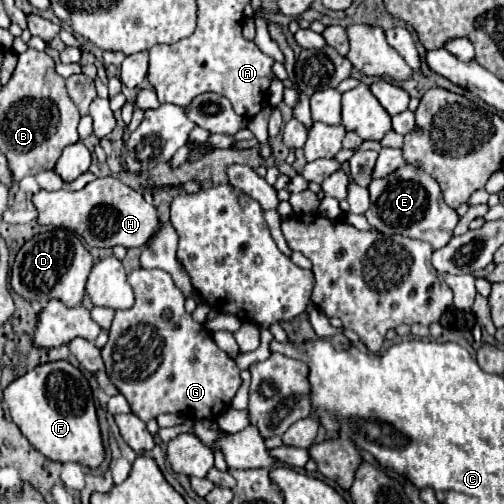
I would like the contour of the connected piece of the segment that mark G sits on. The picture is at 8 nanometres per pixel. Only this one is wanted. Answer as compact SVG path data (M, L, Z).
M138 268L128 276L134 290L136 304L130 310L118 310L112 320L108 342L102 348L102 360L106 374L120 394L128 400L130 410L144 422L158 414L180 414L186 418L218 418L232 402L240 388L240 370L234 360L222 352L212 334L184 310L184 294L172 284L168 272Z

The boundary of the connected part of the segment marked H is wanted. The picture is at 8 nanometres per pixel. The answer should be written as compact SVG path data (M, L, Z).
M106 176L96 178L86 184L82 190L72 192L60 188L56 192L36 192L34 206L38 210L38 222L42 226L60 226L82 236L88 246L96 248L140 248L146 246L148 240L158 232L160 216L158 210L144 200L144 196L130 186L122 184L118 178Z

